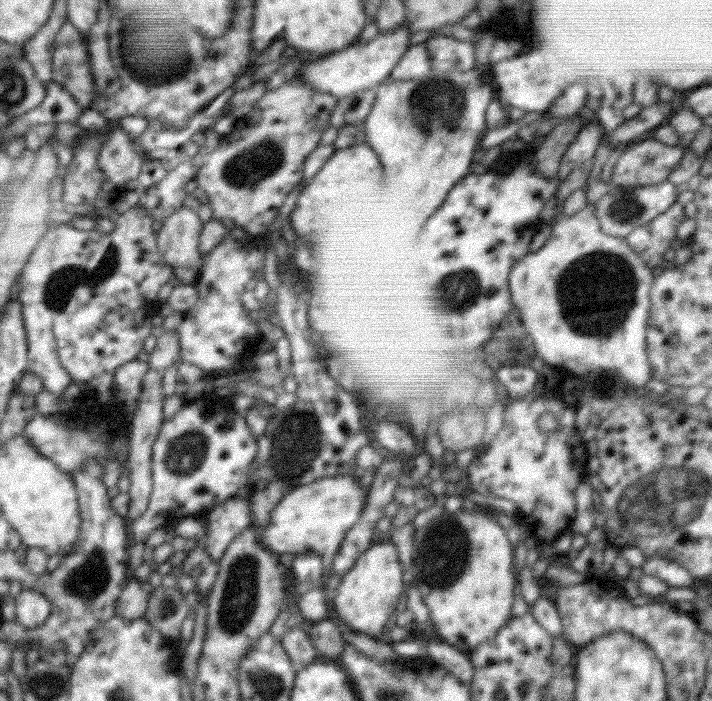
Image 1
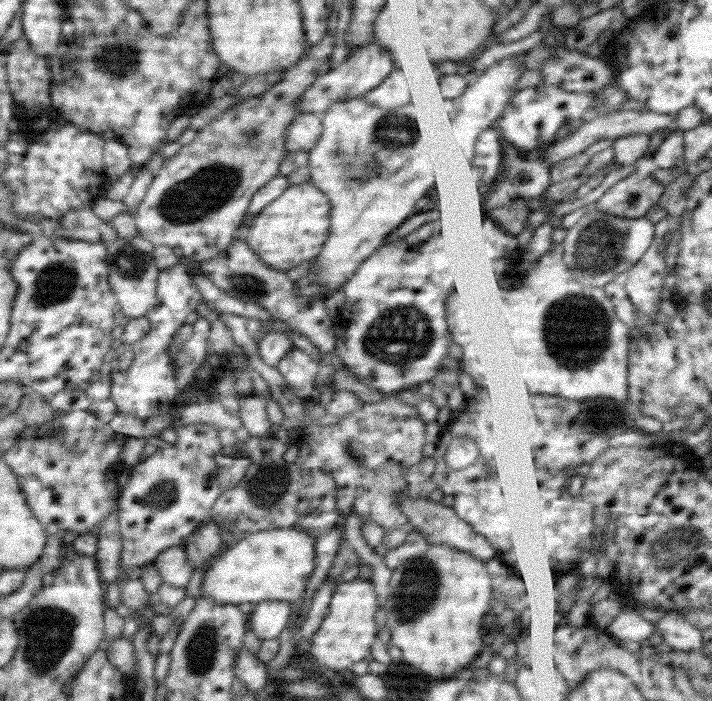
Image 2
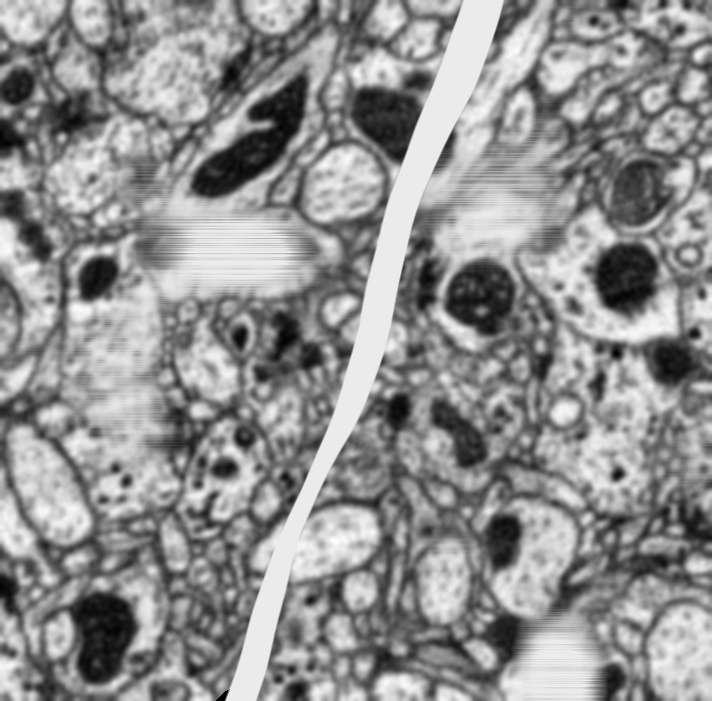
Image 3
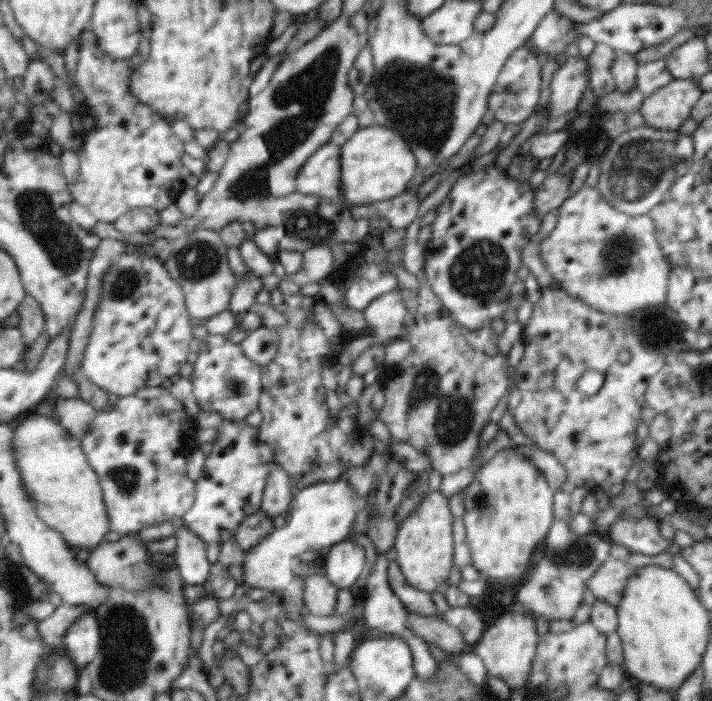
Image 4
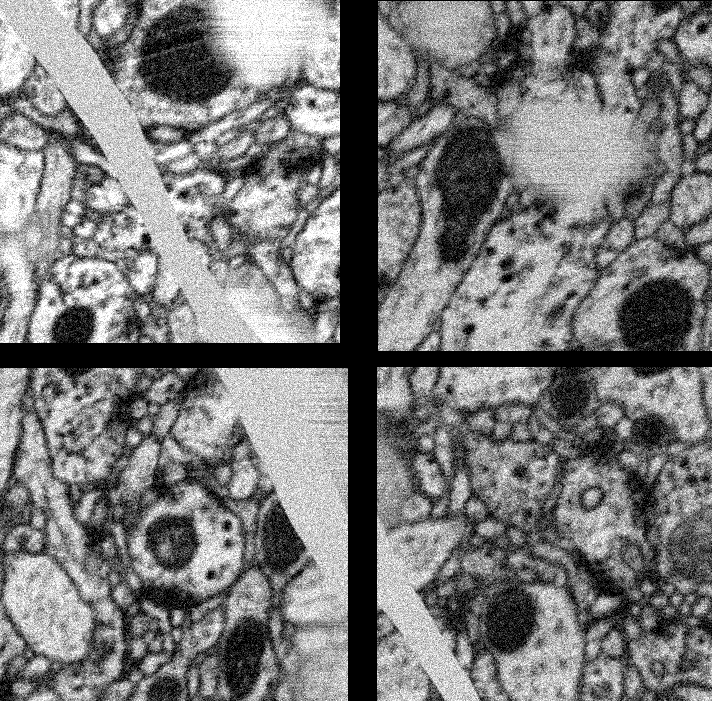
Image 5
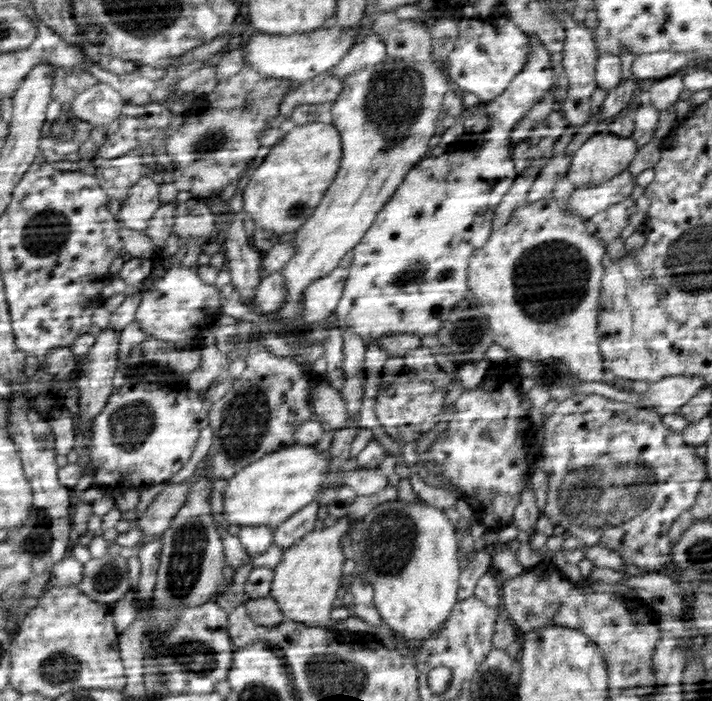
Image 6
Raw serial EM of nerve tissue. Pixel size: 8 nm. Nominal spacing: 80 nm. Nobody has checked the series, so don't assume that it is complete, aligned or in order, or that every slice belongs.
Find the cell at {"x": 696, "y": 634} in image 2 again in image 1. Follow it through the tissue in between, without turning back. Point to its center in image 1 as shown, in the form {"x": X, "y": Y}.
{"x": 676, "y": 577}

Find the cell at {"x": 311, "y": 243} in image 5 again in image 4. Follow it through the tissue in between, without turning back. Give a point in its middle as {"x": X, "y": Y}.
{"x": 377, "y": 164}

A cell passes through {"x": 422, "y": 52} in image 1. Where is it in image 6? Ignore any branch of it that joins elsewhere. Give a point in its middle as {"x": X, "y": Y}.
{"x": 372, "y": 51}

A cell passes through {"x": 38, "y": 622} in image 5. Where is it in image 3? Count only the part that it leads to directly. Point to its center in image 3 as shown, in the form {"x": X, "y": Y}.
{"x": 52, "y": 500}

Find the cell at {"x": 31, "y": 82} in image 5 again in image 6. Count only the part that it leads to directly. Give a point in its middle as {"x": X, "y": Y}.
{"x": 51, "y": 0}

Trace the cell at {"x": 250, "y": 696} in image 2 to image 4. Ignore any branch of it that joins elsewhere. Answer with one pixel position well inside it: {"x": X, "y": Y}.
{"x": 342, "y": 693}

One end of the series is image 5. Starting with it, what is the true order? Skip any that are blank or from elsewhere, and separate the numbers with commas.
5, 6, 1, 2, 3, 4

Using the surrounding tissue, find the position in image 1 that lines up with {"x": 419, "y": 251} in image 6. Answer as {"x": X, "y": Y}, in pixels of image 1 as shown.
{"x": 464, "y": 268}

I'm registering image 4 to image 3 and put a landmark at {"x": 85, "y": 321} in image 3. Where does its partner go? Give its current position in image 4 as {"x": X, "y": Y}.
{"x": 109, "y": 327}

